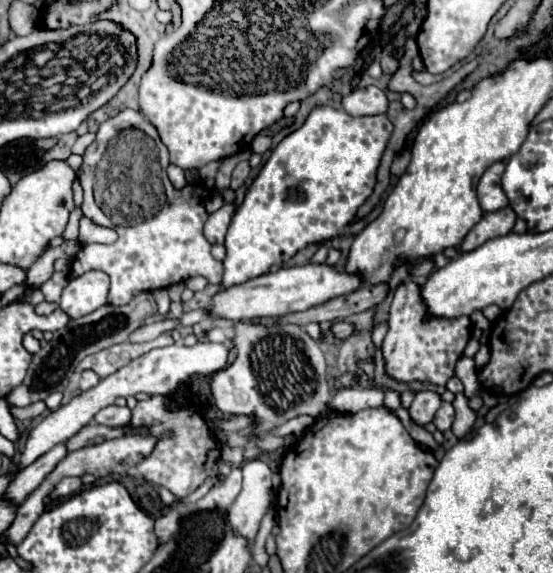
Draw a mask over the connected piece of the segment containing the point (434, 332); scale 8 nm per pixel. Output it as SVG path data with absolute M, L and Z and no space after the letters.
M404 282L396 288L390 306L390 330L382 344L384 370L398 382L424 382L444 386L454 376L454 366L470 338L470 318L432 318L424 322L424 302L418 298L418 284Z

